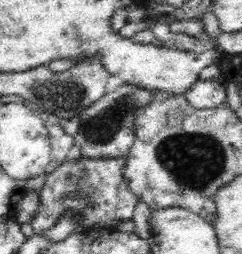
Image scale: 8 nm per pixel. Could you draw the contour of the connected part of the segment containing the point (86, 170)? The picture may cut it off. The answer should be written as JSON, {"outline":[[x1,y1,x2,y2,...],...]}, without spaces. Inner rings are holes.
{"outline":[[78,156,75,160,68,158,62,165,48,172,44,185,40,188,40,203,35,211,34,218,31,219,31,225,34,233,44,235,48,227,52,227,60,215,73,215,79,219,78,230,88,229,90,227,116,228,118,220,130,221,133,219,133,213,137,204,137,197,128,189,128,184,124,181,121,168,125,165,125,156,119,158,104,158,93,160]]}

